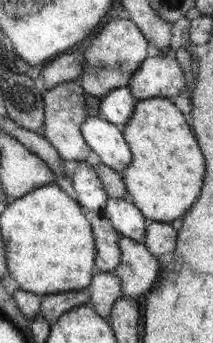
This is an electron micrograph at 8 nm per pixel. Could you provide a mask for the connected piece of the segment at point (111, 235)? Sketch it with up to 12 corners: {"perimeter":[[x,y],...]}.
{"perimeter":[[85,209],[95,272],[117,276],[120,234],[103,211]]}

